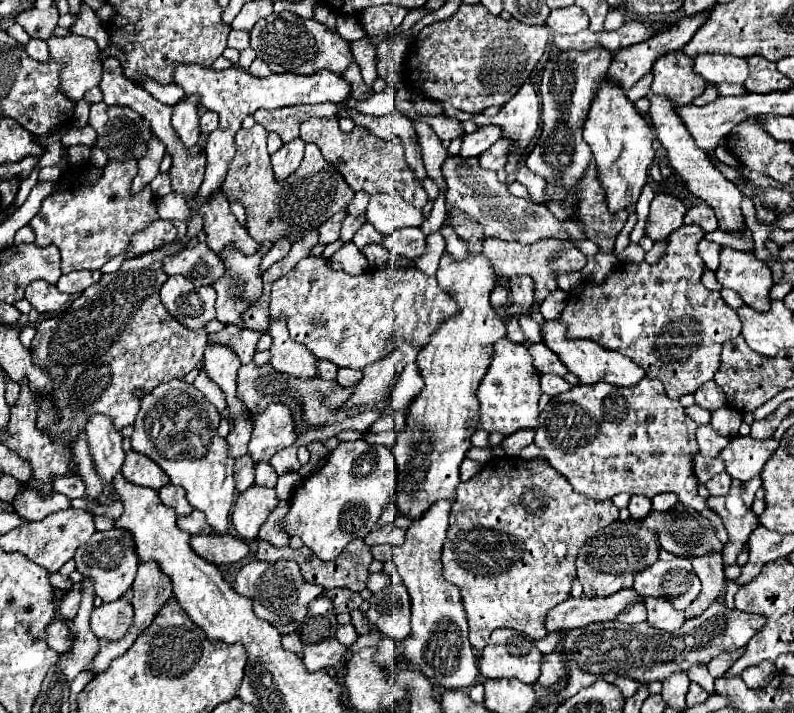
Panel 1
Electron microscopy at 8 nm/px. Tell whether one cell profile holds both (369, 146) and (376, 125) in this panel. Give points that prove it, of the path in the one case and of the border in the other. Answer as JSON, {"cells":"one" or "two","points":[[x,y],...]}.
{"cells":"two","points":[[356,126],[365,128],[372,136],[387,142],[400,139],[404,145],[406,162],[410,165],[411,171],[414,171],[415,179],[422,183]]}

